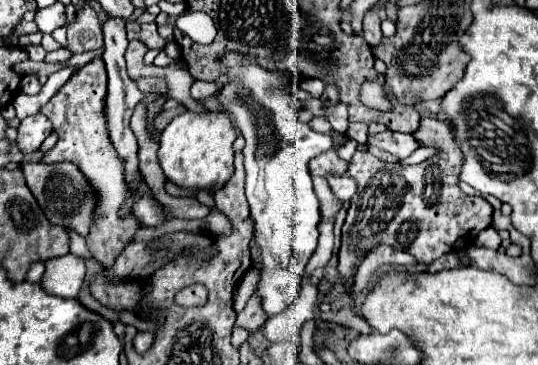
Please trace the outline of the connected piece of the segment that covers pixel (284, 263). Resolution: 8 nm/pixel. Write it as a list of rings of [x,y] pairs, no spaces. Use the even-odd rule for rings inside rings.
[[[228,53],[222,57],[222,65],[228,67],[228,77],[236,79],[234,85],[224,85],[218,101],[220,107],[232,115],[234,125],[240,129],[242,137],[246,139],[244,147],[244,167],[246,167],[246,199],[250,205],[250,217],[254,219],[254,241],[258,245],[258,265],[254,267],[258,271],[258,281],[254,285],[254,295],[260,297],[262,309],[268,317],[276,317],[286,307],[294,303],[300,291],[300,277],[304,273],[304,267],[312,253],[318,247],[318,223],[320,223],[320,203],[312,189],[312,179],[308,173],[308,161],[324,151],[334,149],[334,145],[342,147],[346,145],[348,137],[342,135],[342,141],[334,141],[334,133],[316,133],[308,125],[300,123],[296,119],[296,113],[301,110],[301,104],[288,91],[289,86],[297,86],[292,83],[291,77],[286,73],[272,73],[266,71],[252,61],[246,61],[240,53]]]

